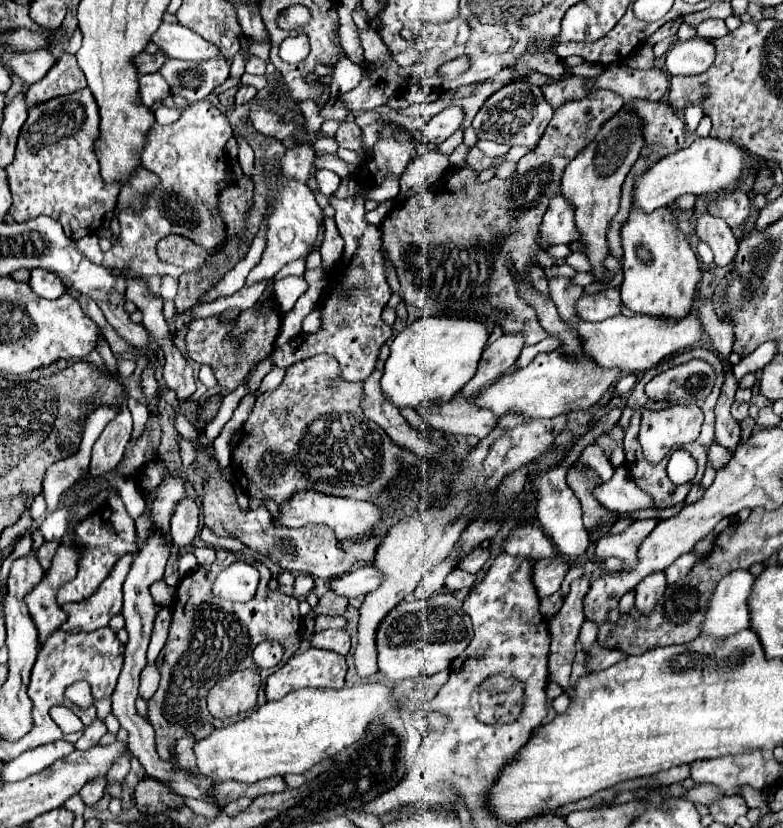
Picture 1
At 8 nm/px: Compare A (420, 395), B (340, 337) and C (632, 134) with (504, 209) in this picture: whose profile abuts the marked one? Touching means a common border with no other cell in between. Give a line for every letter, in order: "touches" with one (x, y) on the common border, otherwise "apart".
A: touches (451, 316)
B: touches (381, 236)
C: touches (589, 143)

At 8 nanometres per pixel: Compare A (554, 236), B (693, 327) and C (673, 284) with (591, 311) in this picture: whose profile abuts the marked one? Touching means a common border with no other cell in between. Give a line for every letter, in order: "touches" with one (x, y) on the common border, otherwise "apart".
A: apart
B: touches (600, 320)
C: touches (620, 297)

